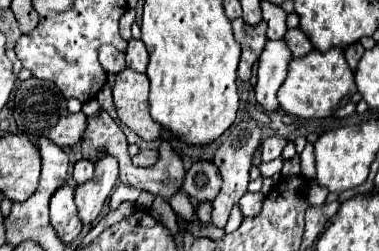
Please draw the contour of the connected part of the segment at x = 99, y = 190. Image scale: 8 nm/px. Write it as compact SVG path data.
M105 157L95 163L93 177L87 183L77 185L75 205L79 209L79 217L85 225L91 225L99 217L103 203L109 199L111 191L117 185L117 177L119 177L117 159Z

